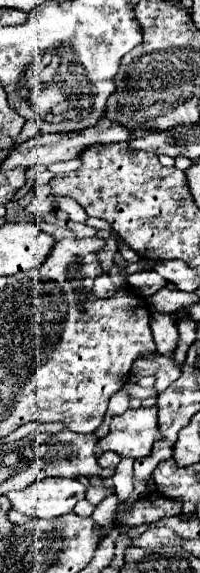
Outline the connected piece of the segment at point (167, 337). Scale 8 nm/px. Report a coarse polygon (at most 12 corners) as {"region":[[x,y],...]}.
{"region":[[168,314],[150,318],[156,350],[170,356],[178,346],[178,328]]}

